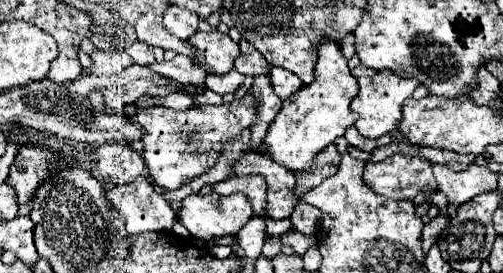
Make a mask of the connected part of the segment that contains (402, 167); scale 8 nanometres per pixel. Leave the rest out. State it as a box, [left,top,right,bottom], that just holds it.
[364,155,436,201]

